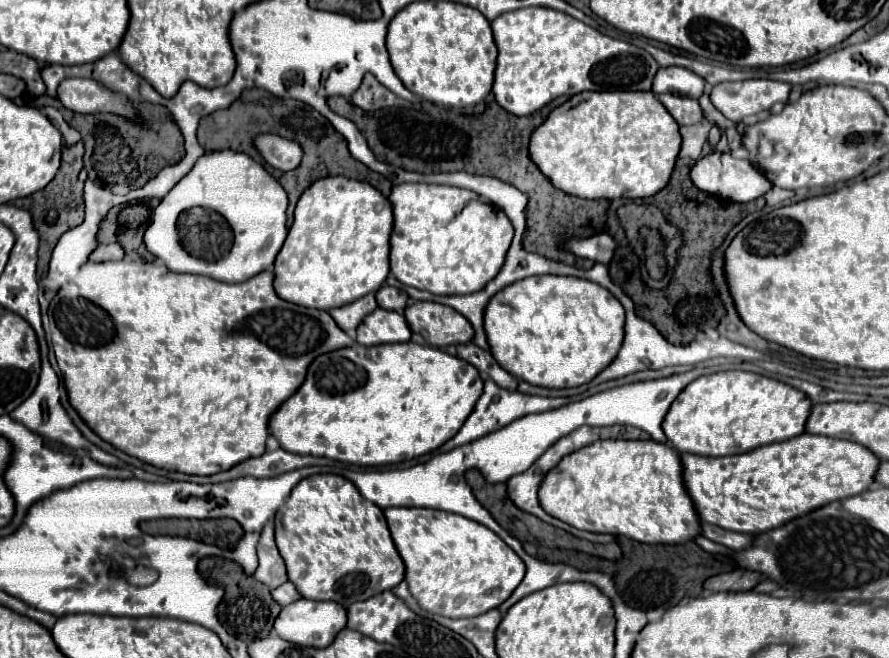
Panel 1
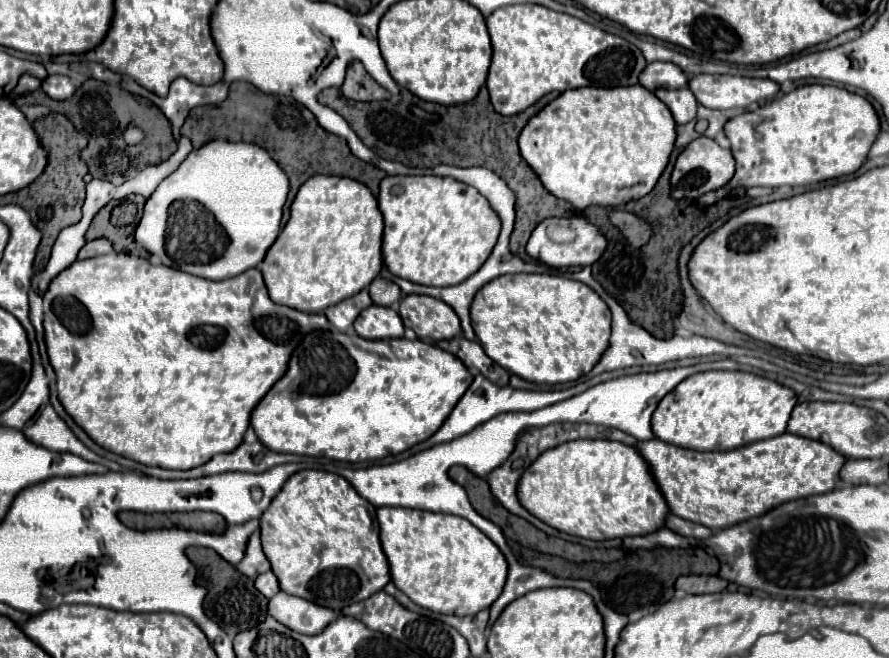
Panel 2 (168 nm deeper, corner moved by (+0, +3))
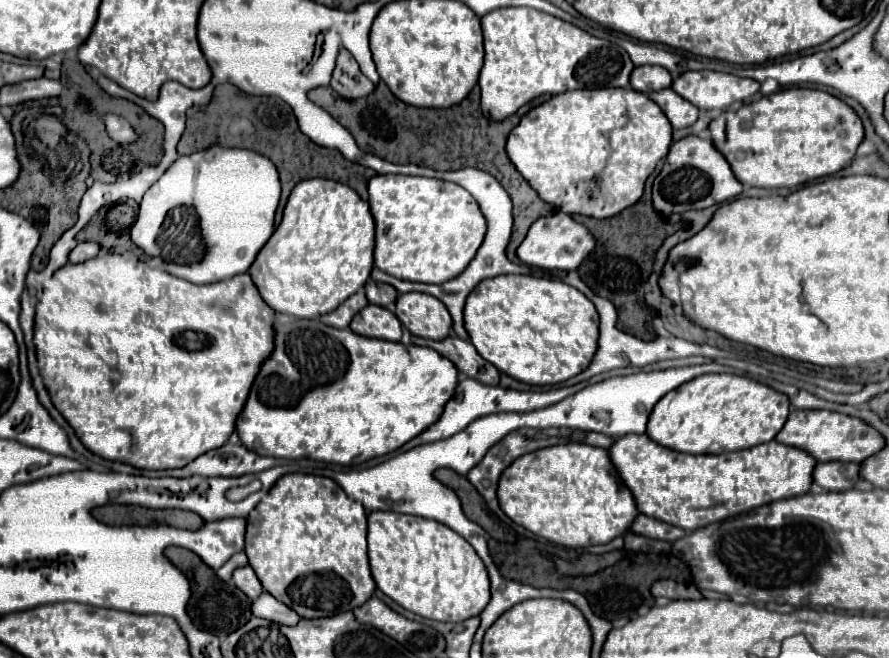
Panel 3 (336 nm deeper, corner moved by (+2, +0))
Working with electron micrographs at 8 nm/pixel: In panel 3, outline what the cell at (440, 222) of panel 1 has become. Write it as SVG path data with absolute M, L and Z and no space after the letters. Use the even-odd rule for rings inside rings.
M373 175L367 183L369 209L375 219L375 267L419 283L445 283L475 257L487 225L479 205L459 185L409 175Z

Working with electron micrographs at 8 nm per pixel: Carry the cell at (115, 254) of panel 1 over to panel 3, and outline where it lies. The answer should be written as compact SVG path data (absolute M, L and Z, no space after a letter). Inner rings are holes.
M79 243L71 253L69 253L69 261L71 263L81 263L87 259L93 259L99 253L99 245L97 243Z

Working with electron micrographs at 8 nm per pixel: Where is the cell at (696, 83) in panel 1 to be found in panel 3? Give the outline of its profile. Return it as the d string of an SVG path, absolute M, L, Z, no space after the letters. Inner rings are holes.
M643 65L643 67L635 67L631 73L631 87L639 93L651 93L651 91L659 91L665 87L671 87L671 75L667 73L667 69L657 67L657 65Z

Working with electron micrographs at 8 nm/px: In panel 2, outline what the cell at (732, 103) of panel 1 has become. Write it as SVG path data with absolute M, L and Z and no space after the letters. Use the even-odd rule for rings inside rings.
M699 74L691 78L689 88L699 104L715 110L747 108L749 104L769 100L779 92L779 84L773 80L725 74Z

